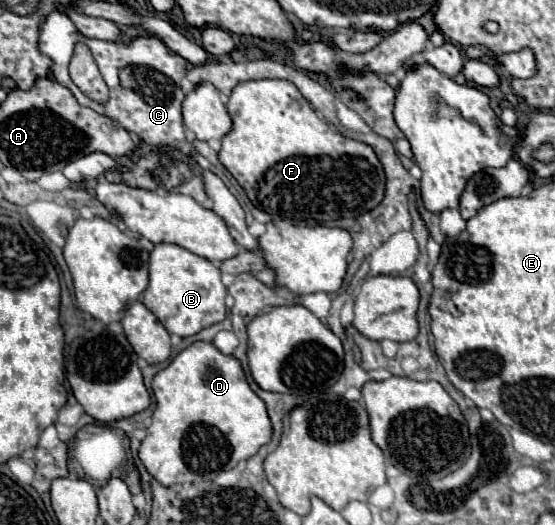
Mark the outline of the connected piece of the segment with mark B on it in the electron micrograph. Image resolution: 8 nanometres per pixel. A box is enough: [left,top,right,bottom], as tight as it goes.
[143,243,227,337]

